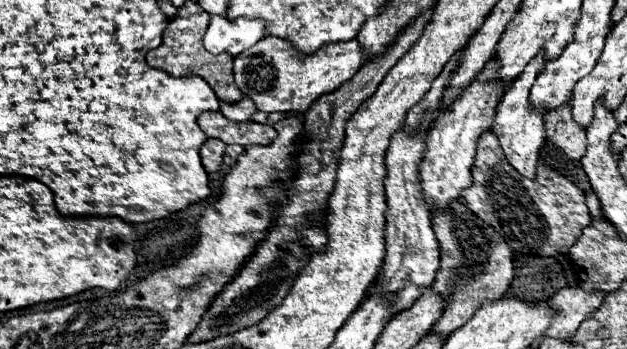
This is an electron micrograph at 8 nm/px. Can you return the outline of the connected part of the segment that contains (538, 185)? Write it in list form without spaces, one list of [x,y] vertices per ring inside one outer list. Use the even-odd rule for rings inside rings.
[[[492,130],[478,140],[478,152],[472,166],[472,186],[464,188],[466,206],[486,224],[496,228],[512,250],[536,256],[566,254],[582,228],[590,224],[584,192],[566,176],[552,170],[542,158],[536,164],[536,178],[526,178],[512,168]]]

